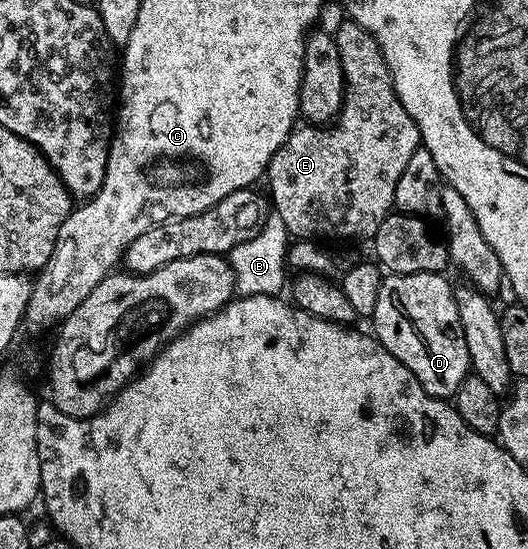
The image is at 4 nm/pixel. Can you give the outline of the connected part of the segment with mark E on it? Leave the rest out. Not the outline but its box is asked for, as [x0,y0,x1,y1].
[264,19,422,241]

